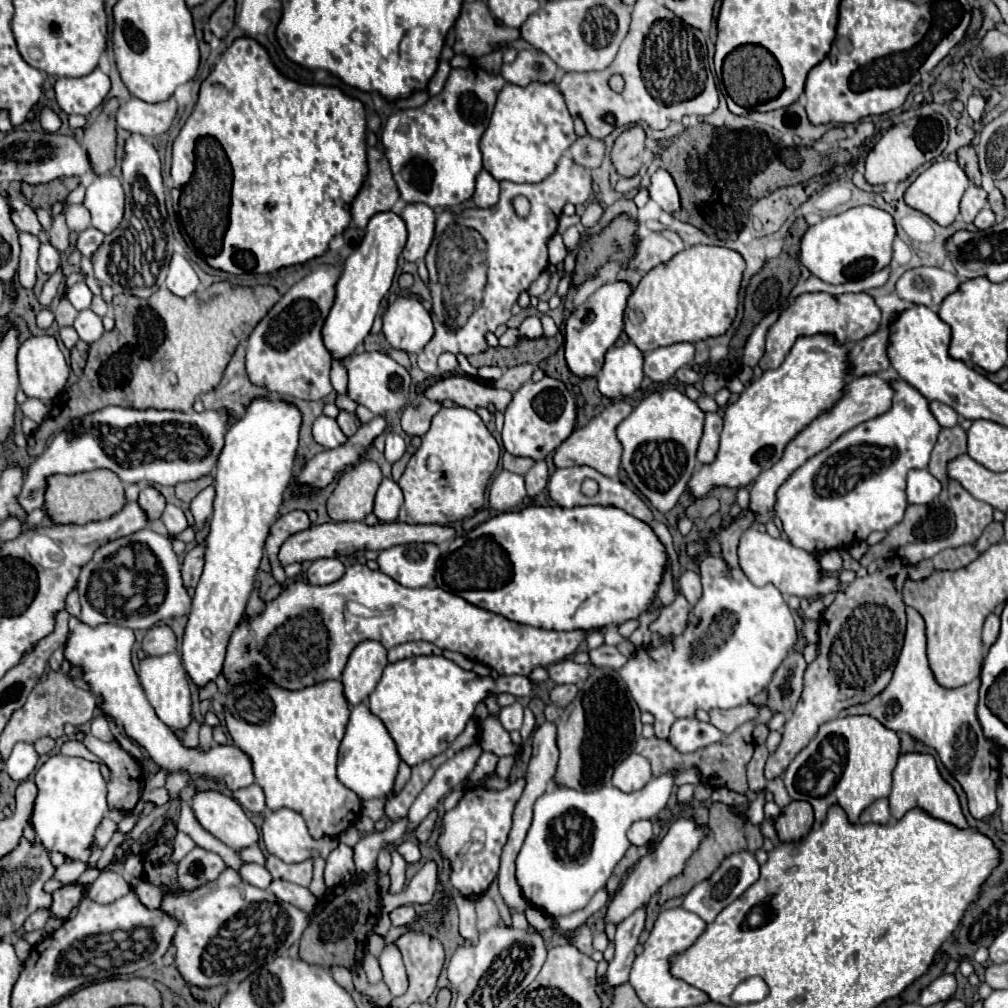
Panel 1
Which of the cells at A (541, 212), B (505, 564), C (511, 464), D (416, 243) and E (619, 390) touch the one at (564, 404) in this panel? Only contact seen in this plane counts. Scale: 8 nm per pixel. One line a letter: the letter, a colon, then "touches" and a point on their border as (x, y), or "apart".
A: apart
B: apart
C: touches (520, 455)
D: apart
E: apart

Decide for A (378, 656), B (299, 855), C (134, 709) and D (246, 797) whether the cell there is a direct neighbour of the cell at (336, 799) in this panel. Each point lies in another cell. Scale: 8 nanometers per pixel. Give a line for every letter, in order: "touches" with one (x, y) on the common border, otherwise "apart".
A: touches (344, 693)
B: touches (304, 821)
C: touches (248, 757)
D: touches (264, 794)

